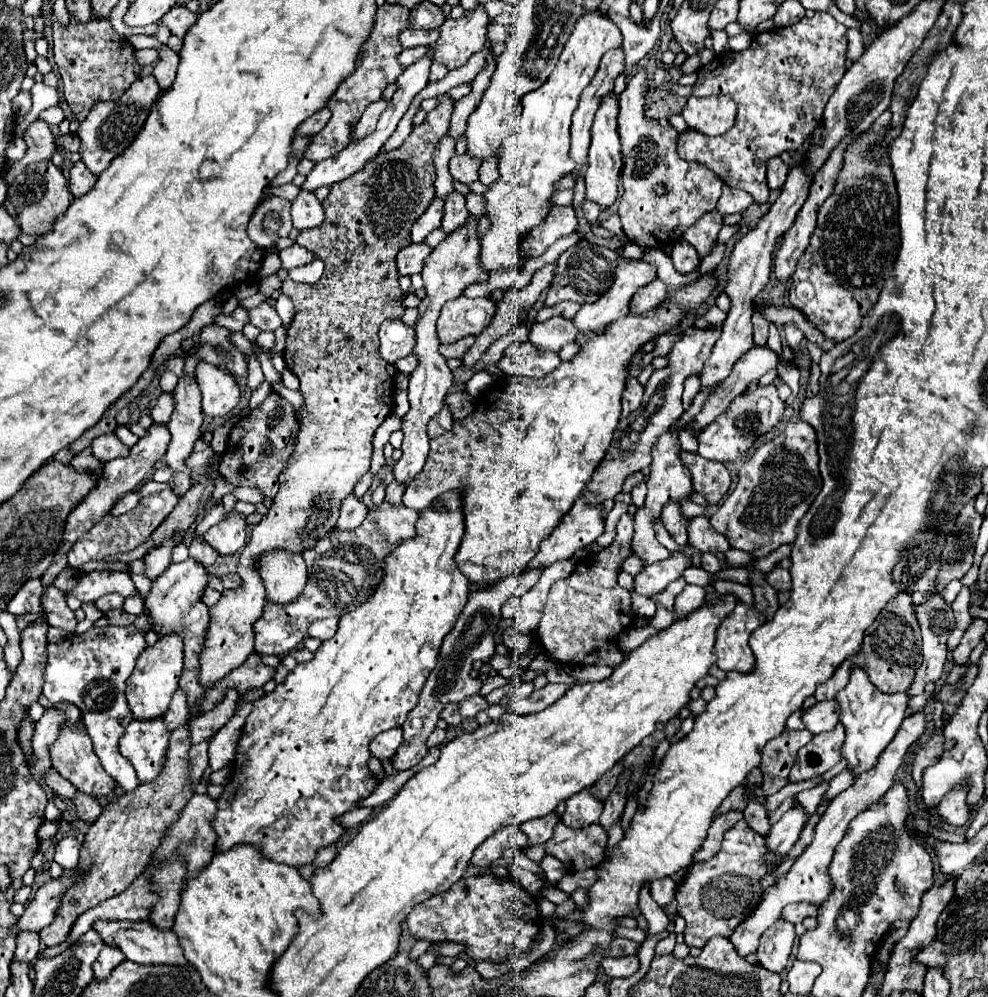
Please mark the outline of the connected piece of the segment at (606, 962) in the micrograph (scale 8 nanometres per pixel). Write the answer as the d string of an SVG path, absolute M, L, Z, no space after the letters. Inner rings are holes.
M623 956L623 958L603 958L601 966L609 978L627 978L639 970L639 958Z

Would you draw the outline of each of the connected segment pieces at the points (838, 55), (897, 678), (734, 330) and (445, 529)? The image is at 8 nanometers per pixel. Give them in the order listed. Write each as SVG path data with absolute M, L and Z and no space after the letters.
M815 12L815 16L811 16L811 18L801 18L797 24L791 24L791 26L785 26L785 28L773 28L773 30L763 32L763 34L755 34L753 40L751 40L751 46L749 46L747 50L743 50L743 52L731 52L731 50L727 50L727 52L723 52L723 54L717 54L707 66L701 66L701 68L699 68L699 78L697 78L697 82L693 84L693 96L705 96L705 94L727 94L727 96L731 96L731 98L737 102L737 106L739 106L737 122L735 122L735 126L733 126L729 132L725 132L725 134L721 134L721 136L715 136L715 138L711 138L711 140L679 140L679 146L677 146L679 156L681 156L683 160L687 160L687 162L699 162L699 164L711 168L727 186L731 186L731 188L741 188L741 190L749 192L749 194L755 198L757 204L765 204L767 198L769 198L769 188L767 188L767 182L765 182L765 164L767 164L767 160L773 158L773 156L783 154L785 150L799 150L799 148L805 144L805 140L807 140L807 138L813 134L813 130L819 126L823 108L825 108L827 100L831 98L831 94L835 92L835 86L837 86L839 80L843 78L845 70L847 70L847 68L845 68L845 52L847 52L847 36L845 36L845 34L847 34L847 28L845 28L843 24L839 24L831 14L827 14L827 12Z
M901 592L895 598L891 598L891 602L887 602L887 606L879 612L879 618L867 628L861 652L851 660L851 670L855 670L855 666L863 668L871 684L883 694L903 692L911 686L915 670L919 668L921 662L919 642L921 642L921 632L919 632L919 622L911 610L911 594Z
M795 166L789 176L787 182L781 188L779 198L775 200L775 204L769 208L769 212L757 222L757 226L753 230L749 230L733 248L731 252L731 270L729 270L729 282L725 286L725 294L731 300L731 310L727 316L727 322L723 324L721 336L713 346L711 356L705 362L705 368L699 374L701 386L709 388L713 384L719 384L721 380L725 380L731 370L733 364L749 350L753 348L753 324L751 324L751 314L753 314L753 298L765 288L769 274L771 274L771 264L773 264L773 252L775 246L779 242L779 238L793 226L805 198L807 198L807 178L803 178L803 166Z
M445 492L443 502L447 502L447 514L439 514L437 510L425 508L423 518L419 518L417 536L407 540L407 542L401 542L397 546L397 550L393 550L391 556L387 556L387 580L383 580L379 584L379 590L375 590L375 594L359 610L353 610L353 612L347 612L347 614L341 616L337 634L321 644L321 648L315 652L313 660L297 664L287 674L287 678L281 684L277 684L277 688L273 692L265 694L263 698L259 698L253 704L253 710L245 720L243 734L241 734L239 746L237 746L237 756L235 756L235 762L233 762L233 778L225 786L225 792L217 802L219 810L217 810L217 818L215 818L213 826L215 826L215 832L219 836L219 840L217 840L217 850L219 852L231 850L235 844L253 844L267 858L271 858L275 862L283 862L283 864L289 864L289 866L295 866L295 868L301 866L301 864L311 864L311 860L315 858L315 854L317 854L317 850L321 846L329 846L329 844L337 842L341 838L341 834L345 832L345 828L341 824L337 824L335 818L349 812L349 810L353 810L353 808L357 808L357 802L367 798L375 790L377 780L371 778L369 768L367 768L367 762L371 758L369 744L377 734L381 734L385 730L391 730L391 728L403 726L403 722L407 720L407 714L415 708L415 704L419 700L421 688L423 688L429 672L435 668L435 662L437 662L437 656L439 656L439 646L441 646L445 634L449 634L453 630L465 602L467 602L467 596L469 596L469 580L457 570L455 560L453 560L453 556L457 554L457 548L461 544L463 532L465 532L459 492Z

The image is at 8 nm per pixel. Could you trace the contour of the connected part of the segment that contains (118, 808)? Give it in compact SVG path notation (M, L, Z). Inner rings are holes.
M187 722L171 732L167 758L161 774L153 782L139 784L135 790L125 792L123 796L111 800L103 808L101 816L91 824L89 832L85 834L85 844L81 846L81 860L79 860L79 866L87 870L87 878L83 878L79 886L67 890L67 894L59 904L55 920L39 932L47 948L59 946L67 938L73 922L85 910L97 906L99 902L115 894L121 894L139 876L139 872L145 870L147 860L167 836L167 828L179 818L179 810L183 810L183 806L195 794L187 762L189 748L191 748L191 734Z

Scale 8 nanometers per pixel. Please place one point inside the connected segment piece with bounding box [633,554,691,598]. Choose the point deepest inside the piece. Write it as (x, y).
(654, 578)

